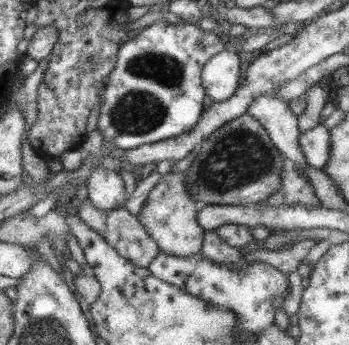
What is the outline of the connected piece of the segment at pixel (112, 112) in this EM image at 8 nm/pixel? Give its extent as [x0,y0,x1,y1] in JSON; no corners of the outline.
[97,21,223,150]

